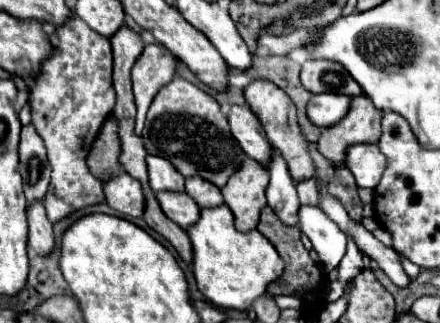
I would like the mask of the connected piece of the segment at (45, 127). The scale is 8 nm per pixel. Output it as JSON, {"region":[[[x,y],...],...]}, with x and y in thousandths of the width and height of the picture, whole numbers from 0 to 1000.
{"region":[[[173,50],[164,68],[127,87],[127,111],[127,167],[100,192],[100,217],[91,223],[91,241],[77,248],[64,297],[73,384],[105,446],[109,502],[118,514],[118,557],[100,607],[100,644],[114,687],[132,687],[168,650],[236,619],[232,563],[205,539],[195,483],[227,390],[264,322],[255,266],[255,149],[245,118],[218,105]]]}

